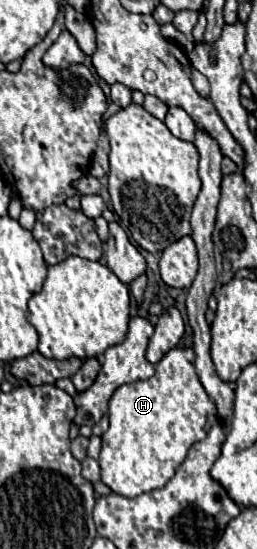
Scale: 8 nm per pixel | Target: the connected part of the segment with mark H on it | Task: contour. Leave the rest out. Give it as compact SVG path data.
M175 347L155 365L153 377L121 385L109 401L109 429L101 435L101 481L123 497L163 487L187 457L193 443L203 441L217 421L217 409L205 393L194 367L191 348Z

